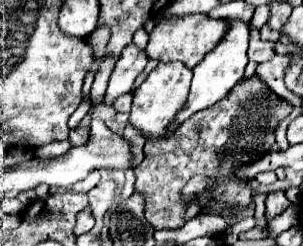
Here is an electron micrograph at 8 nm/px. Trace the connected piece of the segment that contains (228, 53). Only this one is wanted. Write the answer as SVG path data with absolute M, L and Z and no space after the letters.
M231 21L231 27L229 27L229 33L225 33L225 37L221 39L221 45L217 45L211 53L205 55L205 59L193 69L193 81L191 81L191 91L189 91L189 97L185 101L185 105L177 111L175 119L167 125L165 129L165 135L163 139L171 137L173 131L185 121L189 119L193 113L209 107L209 105L215 105L217 101L221 101L221 97L225 97L231 87L241 81L243 77L243 71L245 71L245 65L247 65L247 43L249 43L249 29L247 29L247 23L245 21Z

